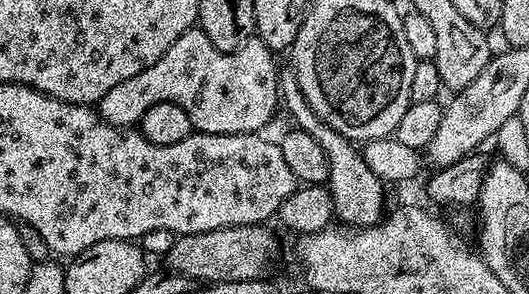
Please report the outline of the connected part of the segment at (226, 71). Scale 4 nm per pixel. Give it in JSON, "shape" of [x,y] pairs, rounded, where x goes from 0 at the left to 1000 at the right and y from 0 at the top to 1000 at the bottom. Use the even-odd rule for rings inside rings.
{"shape":[[[365,92],[325,150],[291,228],[276,228],[276,241],[261,241],[261,255],[238,269],[238,282],[223,282],[223,296],[200,310],[185,350],[189,401],[210,425],[250,432],[270,405],[284,364],[299,350],[336,350],[336,364],[359,391],[365,442],[420,459],[491,452],[520,391],[522,357],[526,371],[526,218],[514,194],[520,194],[516,170],[505,167],[490,133],[469,139],[456,167],[422,180],[389,133],[376,92]]]}

